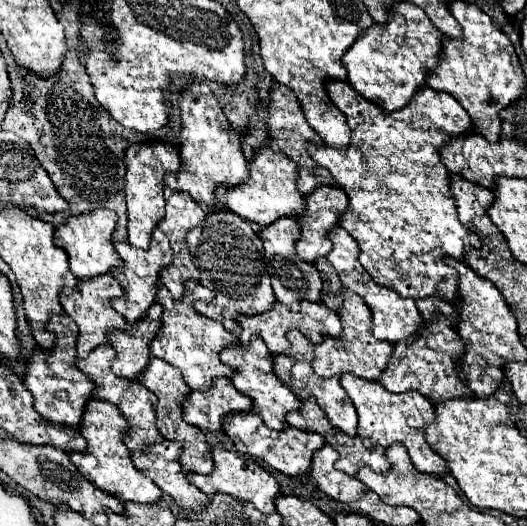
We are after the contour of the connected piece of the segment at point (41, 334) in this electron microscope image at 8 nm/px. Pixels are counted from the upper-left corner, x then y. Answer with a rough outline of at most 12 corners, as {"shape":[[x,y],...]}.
{"shape":[[44,327],[32,335],[42,349],[52,349],[54,335]]}

